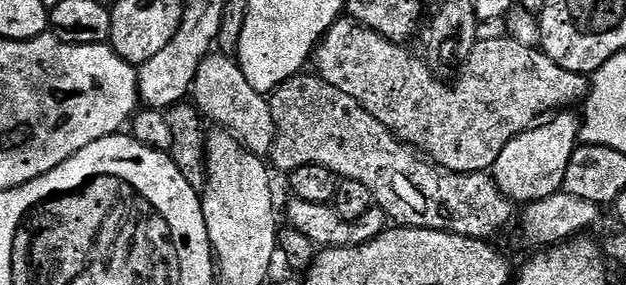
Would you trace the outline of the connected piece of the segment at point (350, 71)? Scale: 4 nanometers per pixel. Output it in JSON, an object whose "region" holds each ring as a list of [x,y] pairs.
{"region":[[[343,16],[331,24],[318,43],[316,73],[323,82],[340,88],[340,92],[348,92],[352,100],[372,112],[372,116],[393,132],[395,138],[424,152],[435,166],[457,174],[493,171],[496,156],[504,152],[504,144],[529,130],[539,120],[574,108],[577,102],[578,105],[585,103],[586,95],[590,93],[591,79],[587,75],[568,72],[538,46],[525,47],[509,36],[479,40],[472,48],[472,56],[466,58],[466,65],[451,82],[439,80],[419,55],[417,58],[406,49],[405,45],[390,42],[380,36],[380,32],[372,32],[372,28],[362,26],[355,18]]]}

